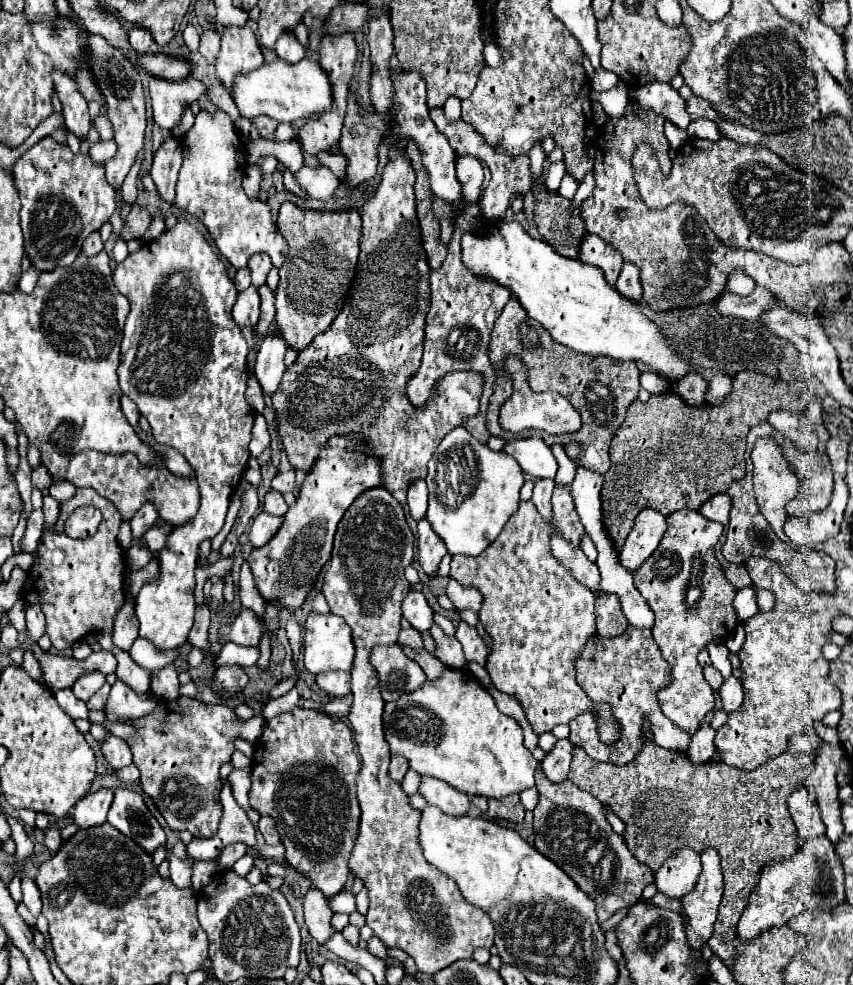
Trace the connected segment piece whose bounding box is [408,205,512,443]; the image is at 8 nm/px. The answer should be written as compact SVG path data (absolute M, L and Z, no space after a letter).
M468 205L456 219L456 229L454 229L454 237L448 245L448 257L444 259L442 267L438 271L430 273L430 311L426 315L426 337L424 337L424 355L422 355L422 365L418 369L418 373L408 381L408 397L412 401L414 407L424 407L426 401L432 397L436 383L452 371L476 371L482 375L484 383L482 383L482 397L480 397L480 411L474 417L466 417L462 419L462 427L472 433L478 441L486 443L490 439L490 433L486 431L484 425L484 413L486 413L486 405L492 393L492 385L490 385L490 373L494 375L494 371L490 369L490 359L486 357L486 347L490 345L490 329L494 327L494 321L498 319L498 313L502 313L504 305L510 301L510 289L502 289L502 285L494 285L492 281L478 281L474 277L470 277L470 273L466 273L466 267L462 265L460 259L460 247L458 247L458 239L462 237L462 233L474 233L480 231L482 227L482 219L480 219L480 209L478 205Z

